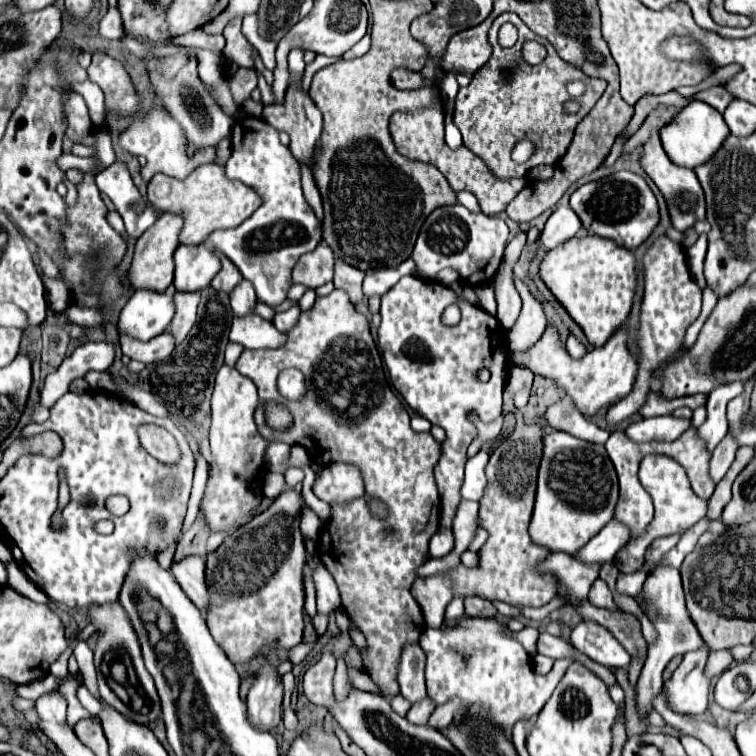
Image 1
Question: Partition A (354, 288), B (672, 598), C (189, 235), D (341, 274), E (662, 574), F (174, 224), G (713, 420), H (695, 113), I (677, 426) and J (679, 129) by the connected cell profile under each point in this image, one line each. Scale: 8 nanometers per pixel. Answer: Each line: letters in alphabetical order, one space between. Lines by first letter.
A D
B E
C
F
G
H J
I

